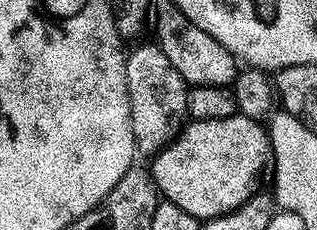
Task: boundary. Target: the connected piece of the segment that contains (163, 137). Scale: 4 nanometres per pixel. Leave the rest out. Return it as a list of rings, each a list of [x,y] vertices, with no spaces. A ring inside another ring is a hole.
[[[158,45],[139,47],[127,55],[127,88],[135,146],[140,152],[158,152],[167,146],[185,126],[189,85],[169,65],[169,57]]]

